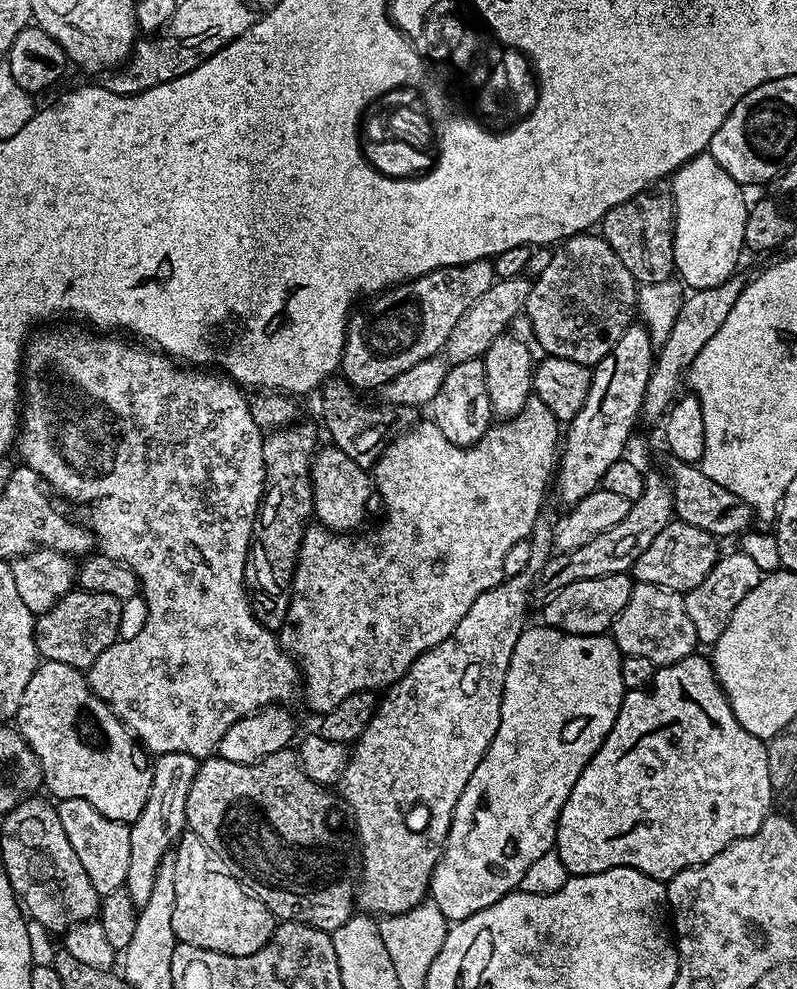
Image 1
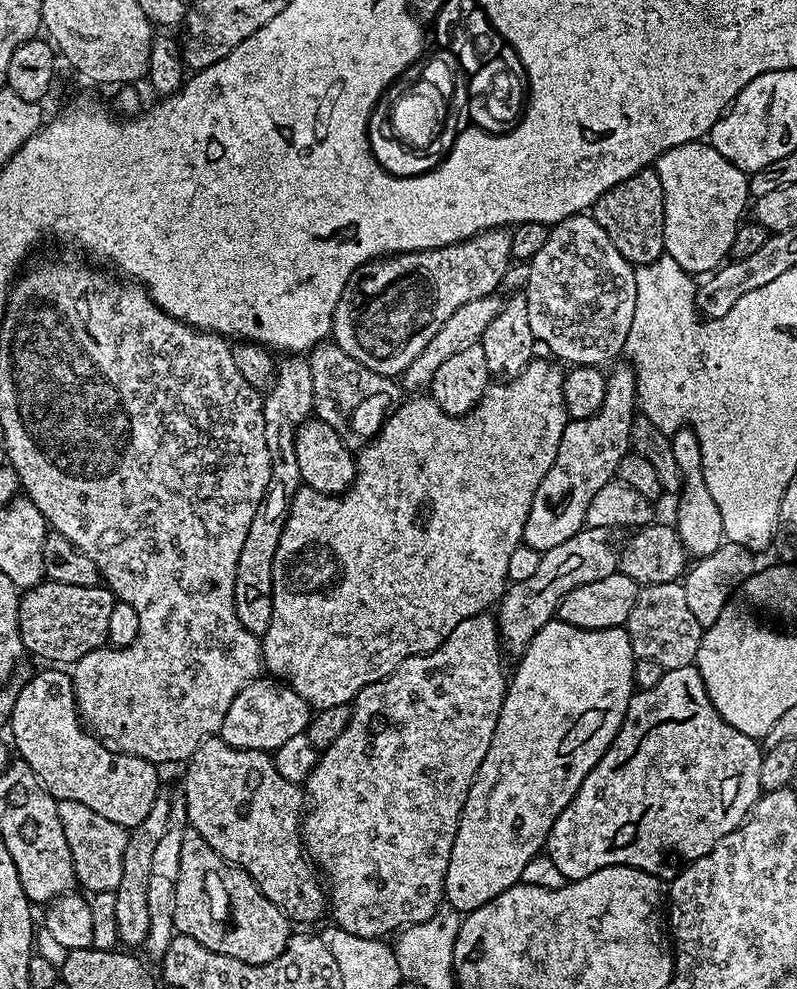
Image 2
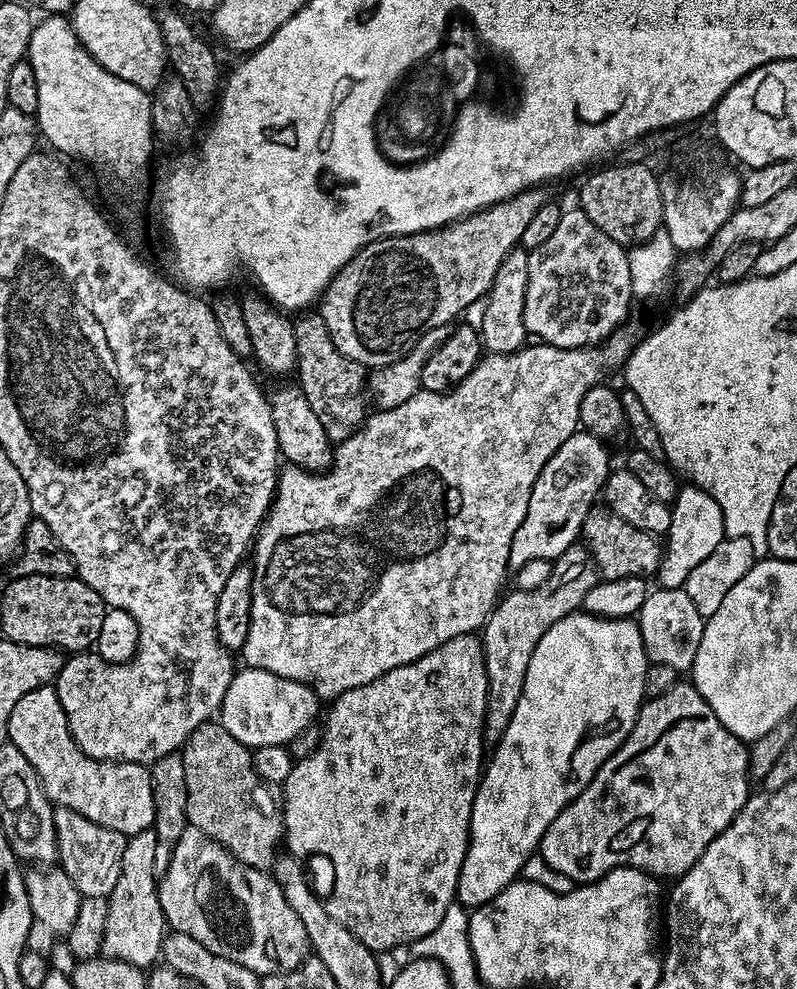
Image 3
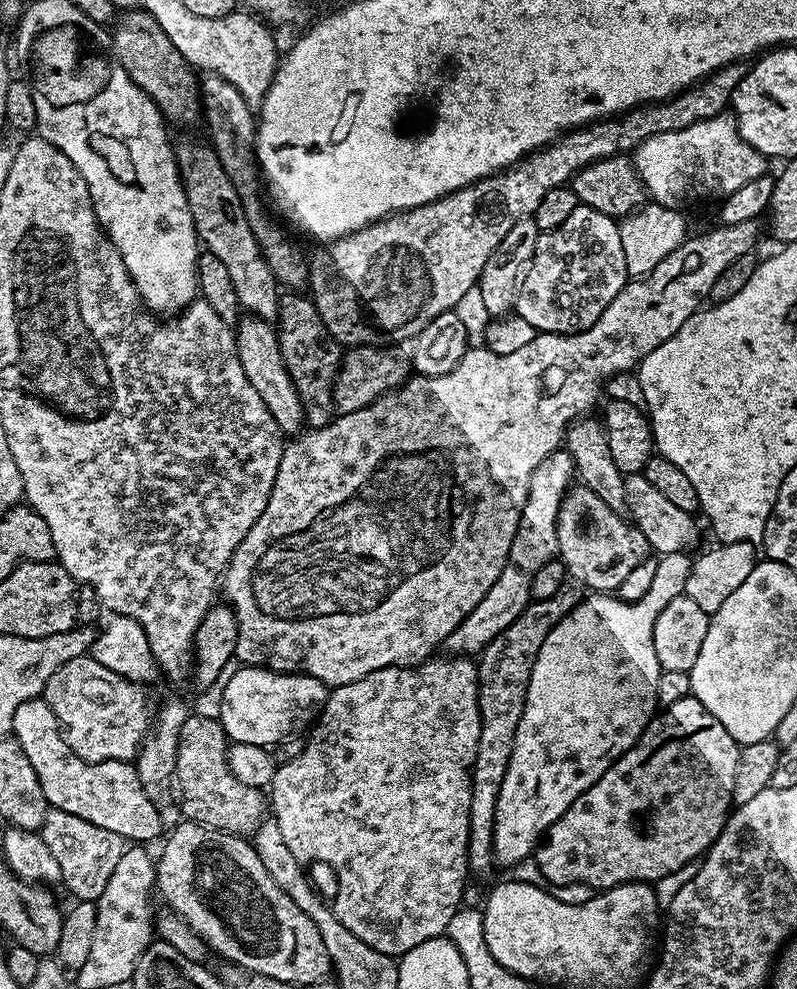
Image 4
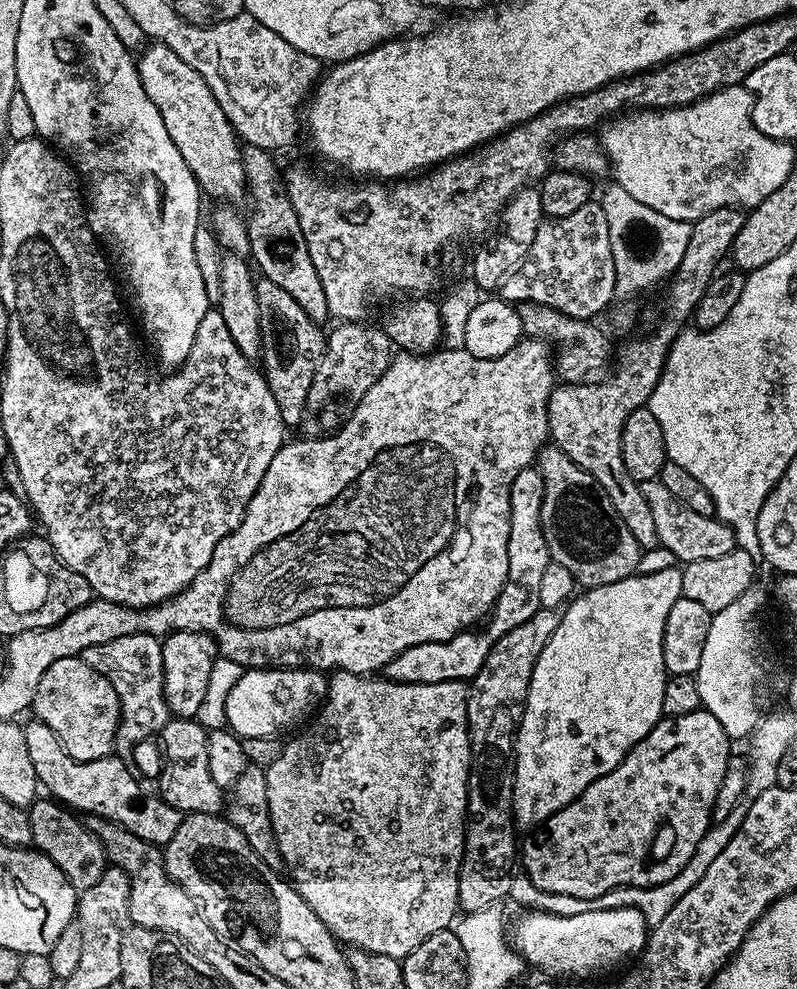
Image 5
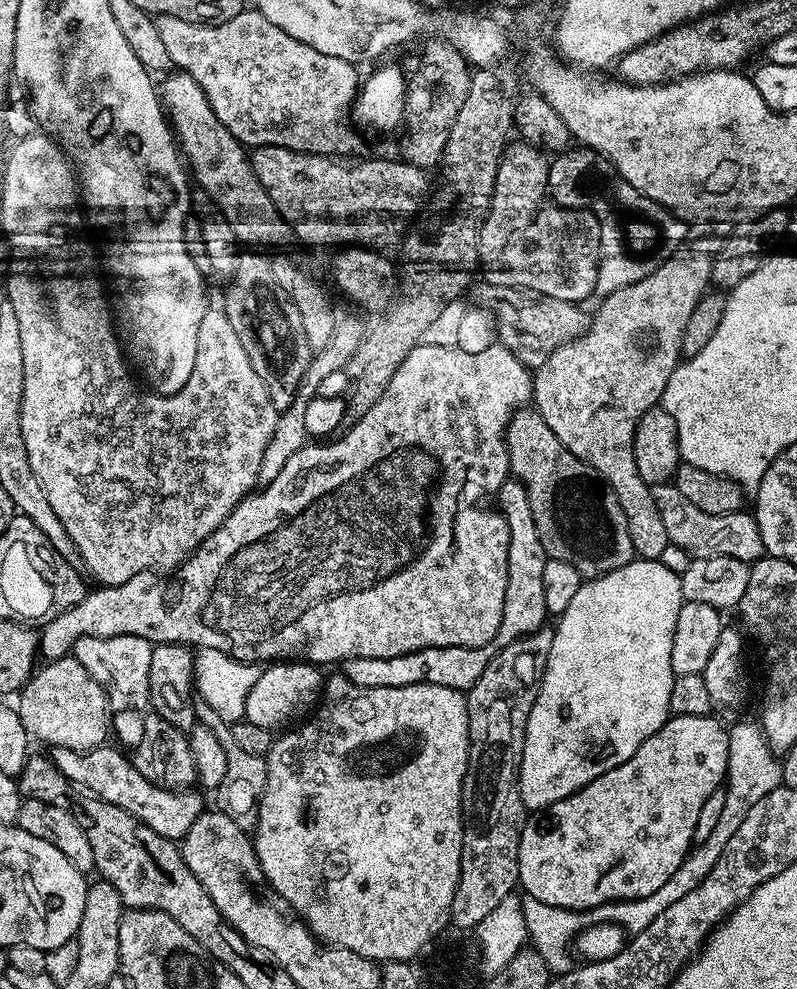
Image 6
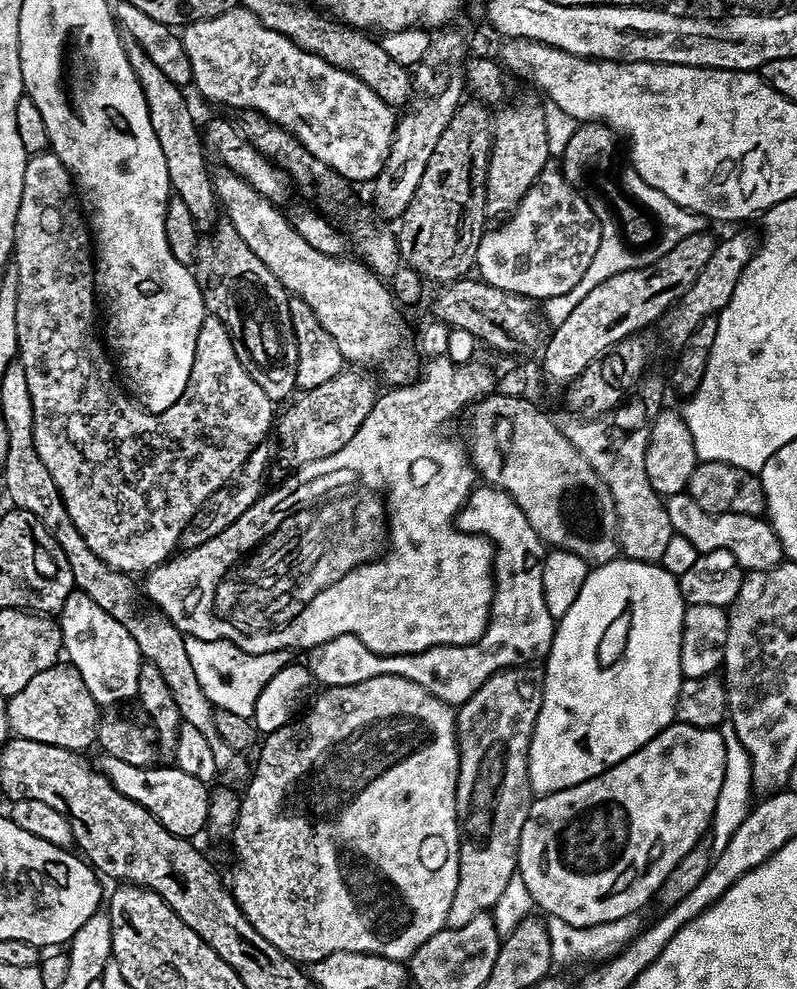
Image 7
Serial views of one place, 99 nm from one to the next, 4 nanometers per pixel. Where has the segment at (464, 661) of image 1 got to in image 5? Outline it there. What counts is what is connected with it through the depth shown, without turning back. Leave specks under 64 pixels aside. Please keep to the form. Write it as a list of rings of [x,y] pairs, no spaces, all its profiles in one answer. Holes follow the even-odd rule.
[[[333,671],[327,677],[328,694],[327,699],[319,705],[320,713],[316,716],[316,721],[309,726],[305,732],[297,731],[292,741],[284,744],[282,755],[275,760],[274,766],[270,766],[265,771],[266,778],[266,798],[269,799],[270,818],[273,822],[274,834],[277,836],[278,850],[281,851],[281,858],[285,865],[290,869],[292,867],[291,883],[294,885],[297,894],[322,918],[322,922],[332,931],[332,935],[340,941],[341,945],[351,946],[352,948],[361,948],[364,952],[373,952],[374,954],[386,954],[390,958],[403,961],[430,934],[438,934],[443,928],[452,928],[454,921],[458,916],[460,903],[458,902],[458,874],[460,873],[460,863],[464,853],[464,826],[468,814],[468,775],[472,769],[472,739],[468,733],[468,689],[469,685],[463,680],[454,682],[434,682],[433,684],[403,684],[397,680],[381,678],[376,674],[361,674],[358,672]]]

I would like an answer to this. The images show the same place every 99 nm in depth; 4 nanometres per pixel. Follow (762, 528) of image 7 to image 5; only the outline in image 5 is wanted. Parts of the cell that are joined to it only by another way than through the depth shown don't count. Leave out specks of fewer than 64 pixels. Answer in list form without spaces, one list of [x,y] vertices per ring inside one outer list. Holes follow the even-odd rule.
[[[660,479],[641,480],[639,485],[650,506],[654,527],[658,530],[659,545],[675,554],[680,562],[689,564],[702,562],[702,558],[719,558],[721,554],[730,554],[730,550],[737,548],[734,530],[730,526],[716,519],[715,515],[703,516],[690,510],[690,506],[682,506],[682,502],[662,486]]]

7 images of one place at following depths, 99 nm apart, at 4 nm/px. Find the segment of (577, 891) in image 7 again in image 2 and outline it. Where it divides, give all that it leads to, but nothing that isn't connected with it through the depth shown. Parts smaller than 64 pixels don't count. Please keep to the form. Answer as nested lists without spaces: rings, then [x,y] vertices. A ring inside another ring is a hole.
[[[695,664],[667,669],[662,674],[660,681],[655,686],[650,686],[650,690],[633,691],[624,721],[614,742],[608,747],[606,754],[602,754],[602,758],[596,763],[594,770],[590,770],[590,774],[586,774],[578,794],[574,794],[574,798],[568,803],[566,810],[562,810],[562,814],[558,814],[548,835],[546,854],[554,862],[554,866],[558,866],[558,870],[562,870],[564,879],[568,882],[581,880],[610,866],[637,868],[643,872],[649,872],[650,875],[661,881],[671,881],[681,868],[702,858],[719,840],[726,838],[726,834],[739,828],[748,819],[756,801],[762,795],[760,787],[761,757],[761,745],[753,737],[742,734],[742,730],[734,730],[734,726],[730,726],[730,722],[726,722],[720,717],[714,702],[710,702],[710,694],[706,690],[706,686],[702,682],[702,674],[697,670]]]

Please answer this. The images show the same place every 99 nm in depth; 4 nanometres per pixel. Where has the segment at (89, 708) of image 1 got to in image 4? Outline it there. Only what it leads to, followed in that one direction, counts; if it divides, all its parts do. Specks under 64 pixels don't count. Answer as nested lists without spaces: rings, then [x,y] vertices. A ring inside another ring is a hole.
[[[44,699],[27,700],[14,710],[11,735],[26,750],[26,758],[30,758],[38,782],[42,782],[42,794],[46,794],[51,807],[78,814],[78,818],[120,835],[125,842],[152,840],[162,832],[158,812],[142,790],[135,763],[107,760],[95,764],[78,758],[66,746],[58,718],[54,718],[54,710],[48,708]]]

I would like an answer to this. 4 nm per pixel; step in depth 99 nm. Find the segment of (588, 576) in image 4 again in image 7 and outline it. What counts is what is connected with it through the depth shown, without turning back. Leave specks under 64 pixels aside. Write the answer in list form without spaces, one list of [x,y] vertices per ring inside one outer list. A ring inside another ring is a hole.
[[[493,394],[476,401],[468,424],[472,427],[470,456],[477,473],[485,485],[508,492],[510,498],[518,502],[518,510],[526,514],[526,522],[534,526],[545,545],[578,554],[578,558],[585,560],[589,566],[617,559],[621,555],[618,514],[606,482],[602,482],[594,466],[590,466],[590,462],[578,454],[578,450],[566,438],[563,427],[559,423],[555,424],[534,401],[528,399],[527,395]]]

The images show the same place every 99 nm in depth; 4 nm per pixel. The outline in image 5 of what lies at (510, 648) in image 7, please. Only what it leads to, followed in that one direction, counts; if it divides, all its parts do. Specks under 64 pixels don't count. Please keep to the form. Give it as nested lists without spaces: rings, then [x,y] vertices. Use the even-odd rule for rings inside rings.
[[[529,466],[518,470],[518,478],[514,478],[514,486],[510,490],[510,566],[508,567],[508,580],[502,586],[498,594],[496,604],[492,608],[490,615],[483,621],[482,626],[475,630],[465,630],[456,636],[451,636],[442,642],[426,642],[412,647],[410,650],[402,650],[383,669],[383,675],[390,680],[397,680],[403,684],[433,684],[434,682],[454,682],[463,680],[470,682],[482,670],[482,662],[486,662],[486,654],[498,642],[502,634],[514,630],[514,626],[522,626],[522,622],[527,622],[540,608],[538,602],[538,586],[540,585],[542,574],[546,571],[546,566],[550,563],[546,538],[542,534],[542,474],[539,467]]]

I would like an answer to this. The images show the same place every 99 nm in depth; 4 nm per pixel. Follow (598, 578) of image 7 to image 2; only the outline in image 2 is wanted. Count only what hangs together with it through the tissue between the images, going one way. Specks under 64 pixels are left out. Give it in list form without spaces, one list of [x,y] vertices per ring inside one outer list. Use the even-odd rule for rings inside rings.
[[[680,426],[676,433],[671,433],[671,442],[675,461],[678,462],[682,485],[676,501],[676,520],[674,527],[678,538],[682,538],[682,546],[688,551],[689,557],[699,558],[706,554],[714,554],[720,545],[725,543],[722,530],[722,514],[718,511],[718,502],[710,490],[706,490],[706,478],[702,474],[702,450],[698,438],[691,426]],[[554,618],[528,643],[528,648],[519,657],[520,665],[516,673],[511,673],[506,684],[504,701],[498,722],[494,726],[494,738],[490,738],[490,750],[486,750],[486,758],[482,758],[482,766],[478,766],[478,774],[468,791],[468,797],[464,803],[464,809],[458,822],[458,834],[454,838],[454,850],[450,852],[450,866],[446,872],[444,883],[444,899],[461,914],[467,914],[486,906],[498,894],[502,894],[508,888],[520,883],[522,866],[530,862],[530,858],[541,855],[542,849],[548,843],[548,835],[562,810],[566,810],[568,803],[578,794],[586,774],[594,770],[594,766],[606,754],[608,747],[614,742],[618,730],[624,721],[624,715],[628,709],[628,703],[634,691],[632,679],[634,678],[634,666],[637,659],[632,655],[630,638],[627,627],[616,627],[606,629],[580,629],[578,626],[568,625],[566,622]]]

